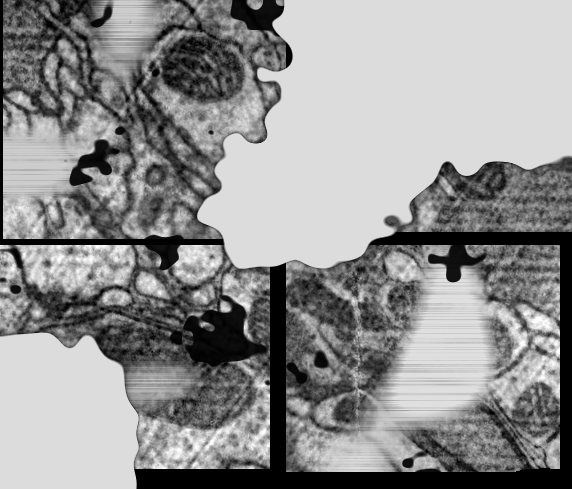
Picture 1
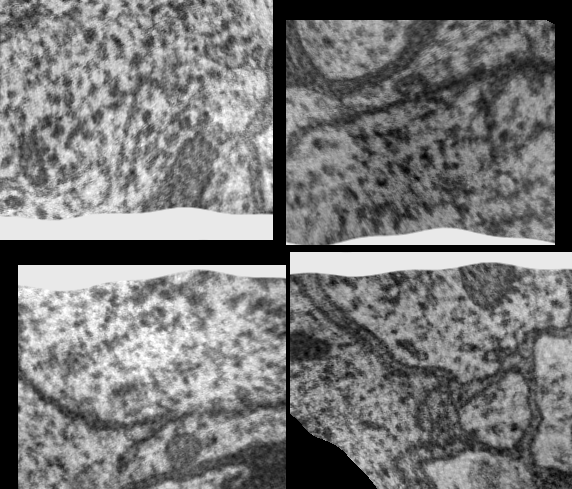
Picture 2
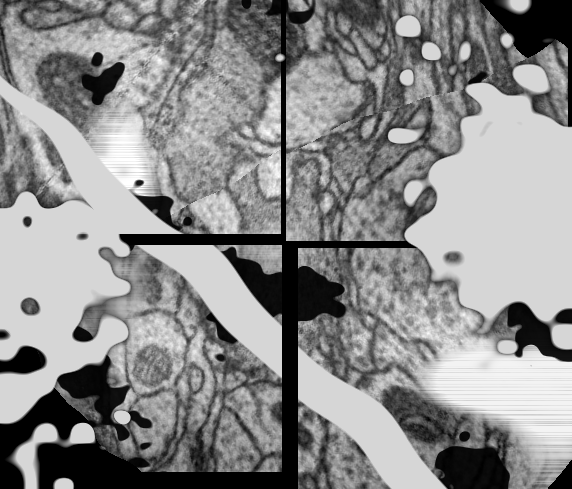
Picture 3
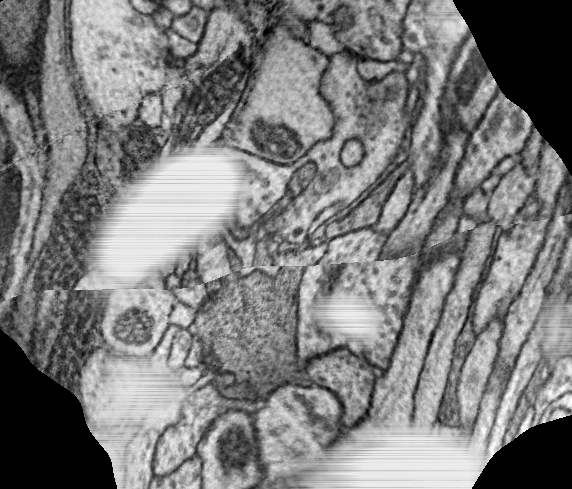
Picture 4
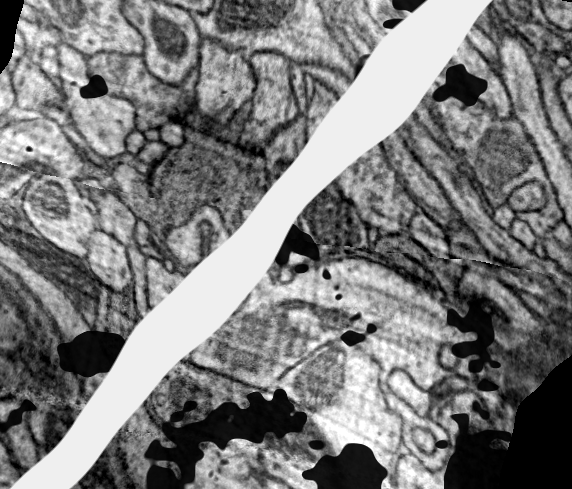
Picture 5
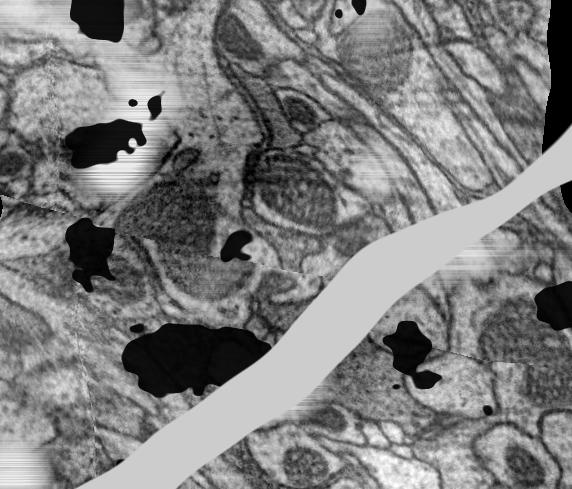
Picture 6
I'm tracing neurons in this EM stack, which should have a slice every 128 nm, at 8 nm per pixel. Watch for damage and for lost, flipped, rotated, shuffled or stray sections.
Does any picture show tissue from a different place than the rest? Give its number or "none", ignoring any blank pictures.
2

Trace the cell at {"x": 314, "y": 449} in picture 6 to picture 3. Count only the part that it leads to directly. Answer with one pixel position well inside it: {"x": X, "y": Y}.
{"x": 159, "y": 331}

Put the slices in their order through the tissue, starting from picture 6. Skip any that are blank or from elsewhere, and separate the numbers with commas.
6, 5, 4, 3, 1

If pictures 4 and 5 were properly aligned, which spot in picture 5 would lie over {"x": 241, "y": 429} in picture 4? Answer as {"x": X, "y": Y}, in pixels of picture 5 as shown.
{"x": 190, "y": 78}

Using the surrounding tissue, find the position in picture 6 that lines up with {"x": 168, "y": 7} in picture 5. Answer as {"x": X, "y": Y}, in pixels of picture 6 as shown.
{"x": 541, "y": 457}

